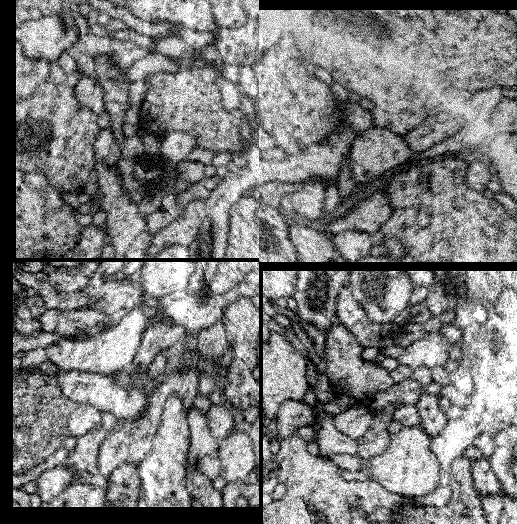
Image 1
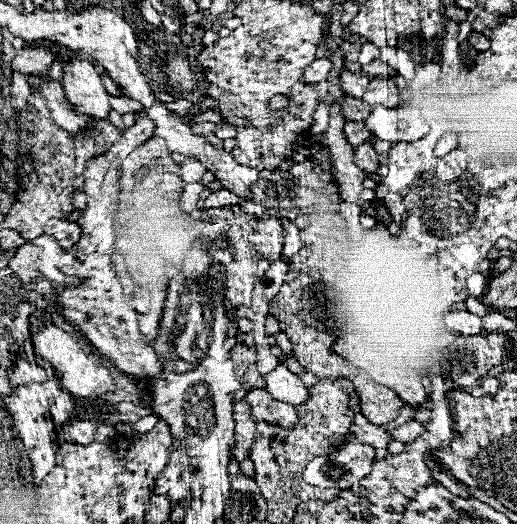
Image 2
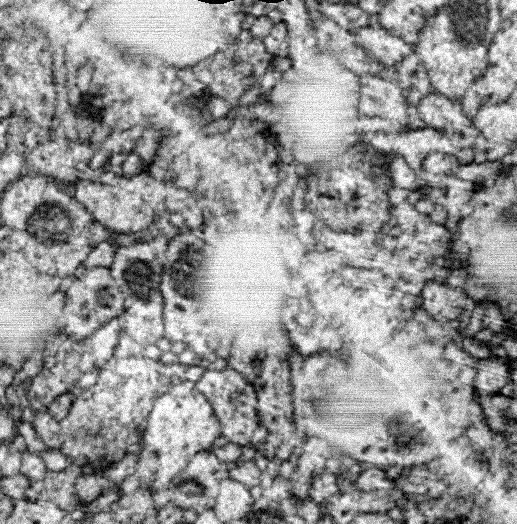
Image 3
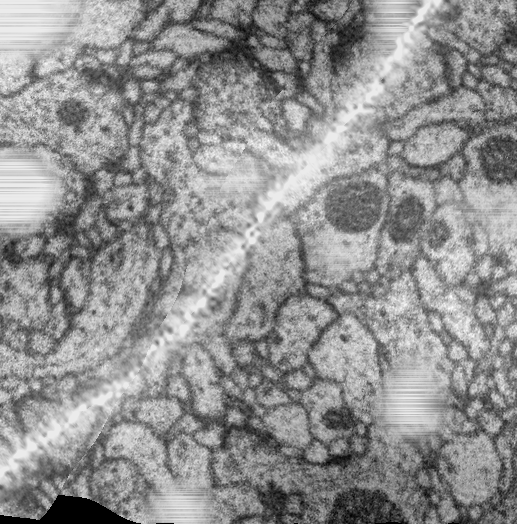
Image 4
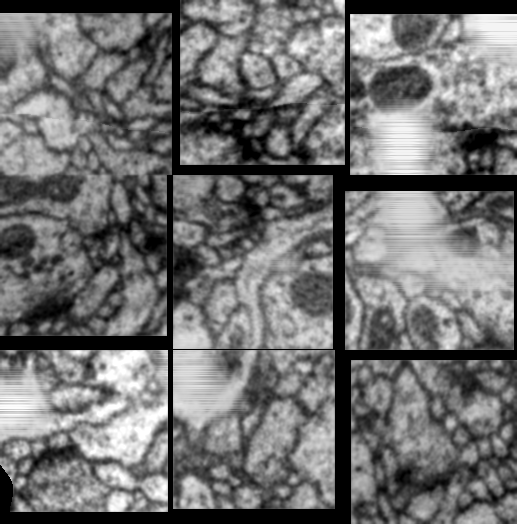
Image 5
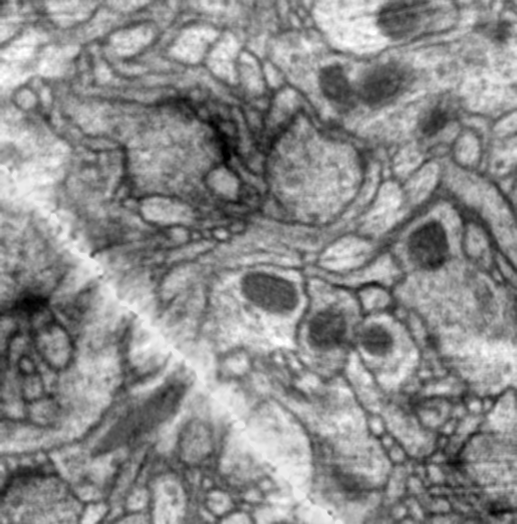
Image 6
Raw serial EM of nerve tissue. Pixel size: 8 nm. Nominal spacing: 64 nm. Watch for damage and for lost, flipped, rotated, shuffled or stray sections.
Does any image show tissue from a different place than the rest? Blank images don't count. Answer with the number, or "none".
2

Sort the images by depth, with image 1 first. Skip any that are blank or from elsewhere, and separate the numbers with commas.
1, 5, 6, 4, 3

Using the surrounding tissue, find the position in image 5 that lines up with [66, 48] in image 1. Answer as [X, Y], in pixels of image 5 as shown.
[83, 132]

